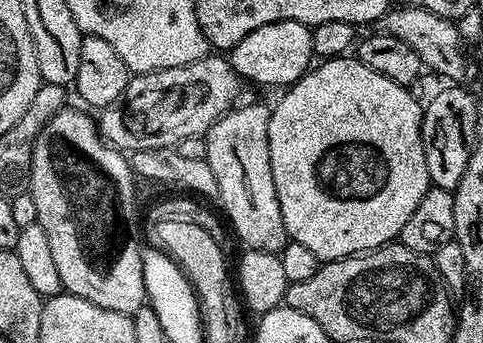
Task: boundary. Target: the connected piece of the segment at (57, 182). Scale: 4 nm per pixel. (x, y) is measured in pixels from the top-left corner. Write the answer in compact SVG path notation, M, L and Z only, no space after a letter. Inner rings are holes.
M70 105L63 106L62 110L57 111L52 117L52 121L48 121L48 125L44 125L44 129L36 137L34 148L32 149L30 190L28 193L36 201L37 223L42 226L44 233L48 233L48 245L52 248L52 257L56 260L56 270L60 273L60 281L63 288L69 294L76 297L84 297L104 309L115 311L116 313L124 313L132 317L136 313L136 309L147 306L148 303L144 283L144 269L141 265L141 253L144 247L142 243L138 244L138 235L140 239L140 227L138 231L138 203L134 200L136 176L134 170L130 167L129 158L123 152L119 151L117 147L110 146L98 132L98 124L95 116L87 113L85 110L82 111L73 111Z

